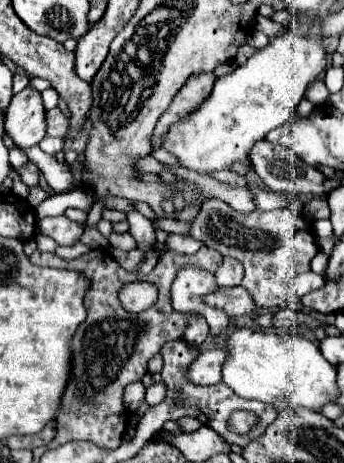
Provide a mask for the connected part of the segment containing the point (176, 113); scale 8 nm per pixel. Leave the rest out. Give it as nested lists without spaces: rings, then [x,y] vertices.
[[[203,73],[203,75],[195,75],[187,81],[187,85],[175,95],[171,107],[165,111],[165,115],[159,117],[159,121],[155,125],[153,141],[151,141],[153,151],[161,147],[161,141],[165,139],[165,133],[169,133],[171,125],[181,121],[189,113],[193,113],[193,109],[197,109],[197,105],[201,105],[201,101],[205,101],[209,97],[209,93],[213,91],[215,79],[217,77],[213,73]]]

